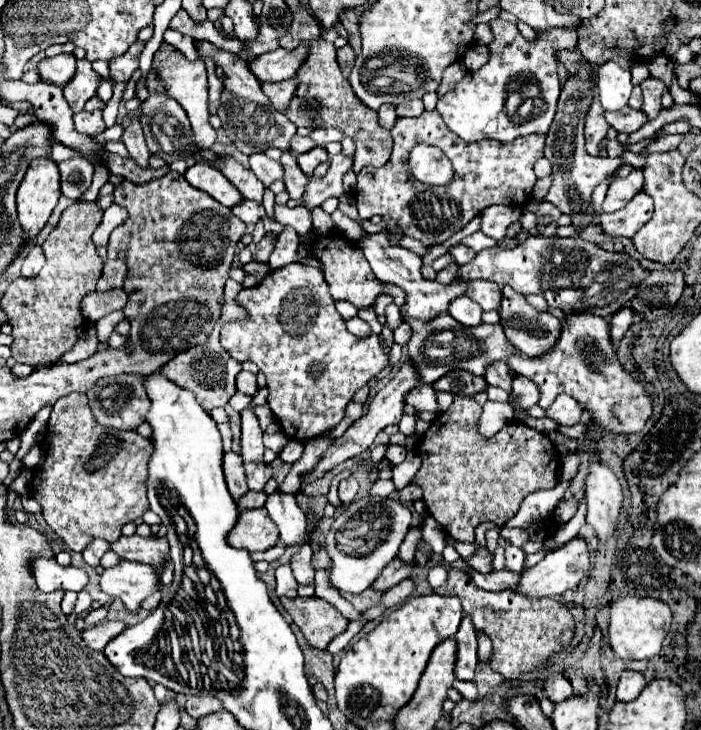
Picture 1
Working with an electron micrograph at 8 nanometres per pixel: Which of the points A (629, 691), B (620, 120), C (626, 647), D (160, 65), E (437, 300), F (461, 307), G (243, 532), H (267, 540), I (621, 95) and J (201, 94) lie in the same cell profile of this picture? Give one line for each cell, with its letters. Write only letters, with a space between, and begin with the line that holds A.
A
B
C
D J
E
F
G H
I

